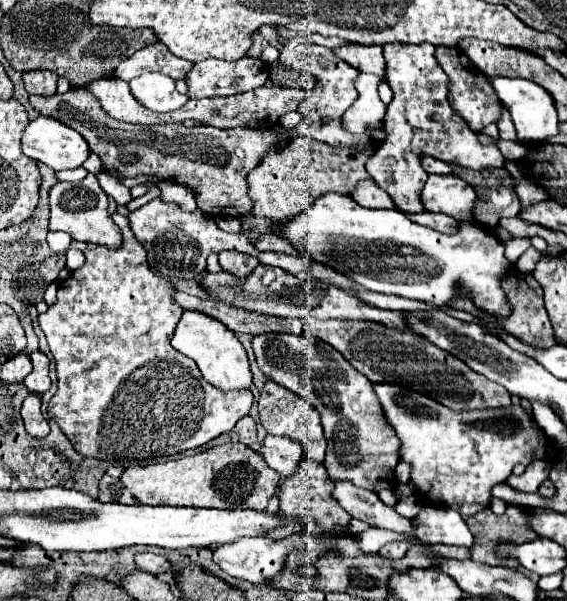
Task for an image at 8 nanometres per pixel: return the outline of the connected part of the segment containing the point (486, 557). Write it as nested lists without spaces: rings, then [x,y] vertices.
[[[508,504],[502,516],[496,516],[490,508],[486,508],[484,512],[478,512],[476,516],[468,518],[466,524],[474,536],[474,544],[470,548],[472,560],[490,566],[496,564],[506,568],[520,566],[516,564],[516,560],[498,560],[496,544],[500,544],[500,540],[508,540],[512,544],[524,544],[538,538],[536,532],[528,528],[528,508],[516,504]]]

